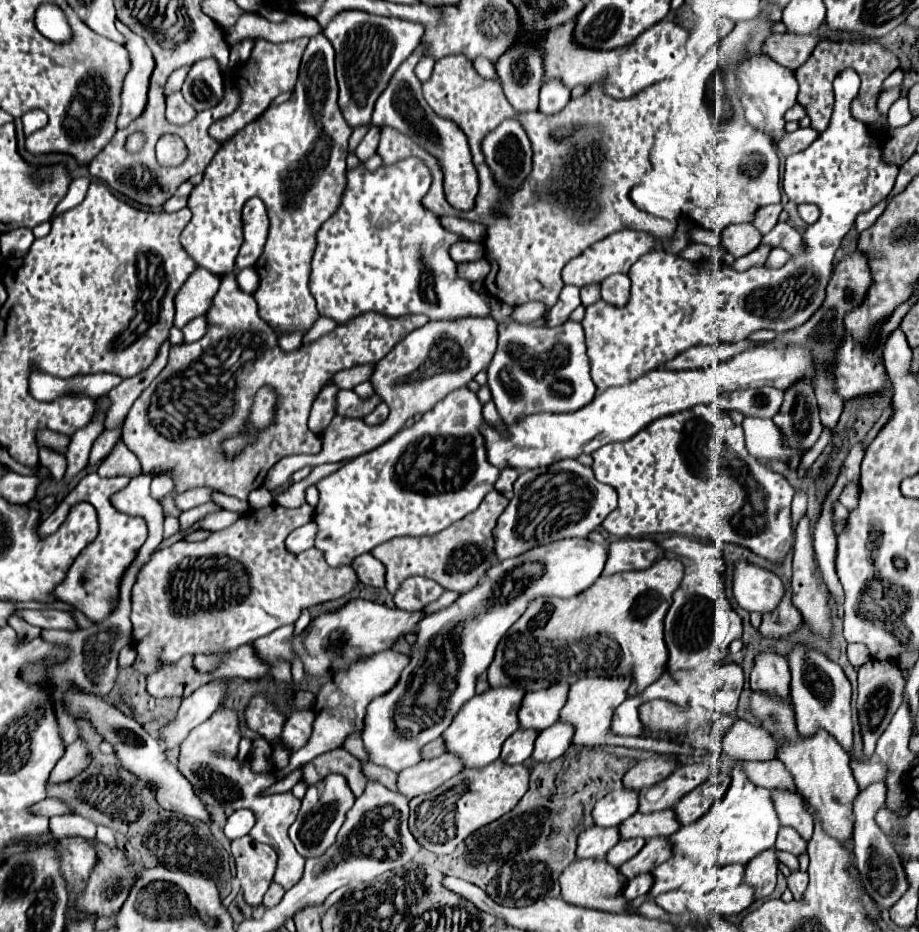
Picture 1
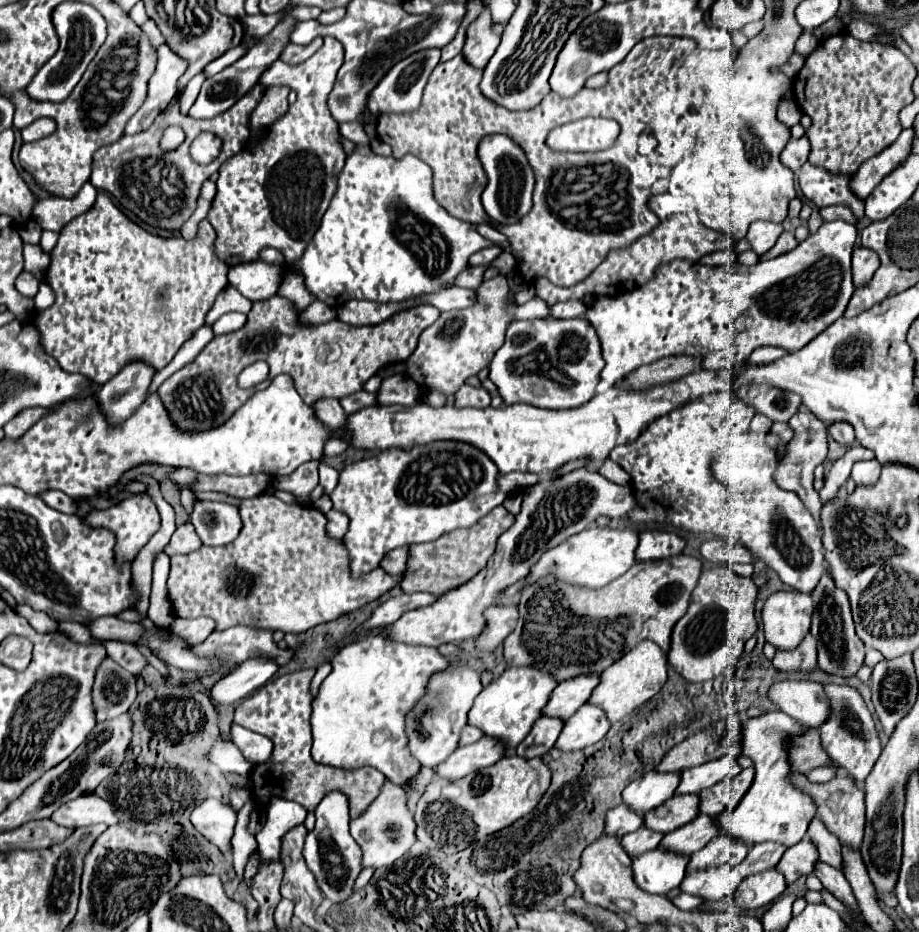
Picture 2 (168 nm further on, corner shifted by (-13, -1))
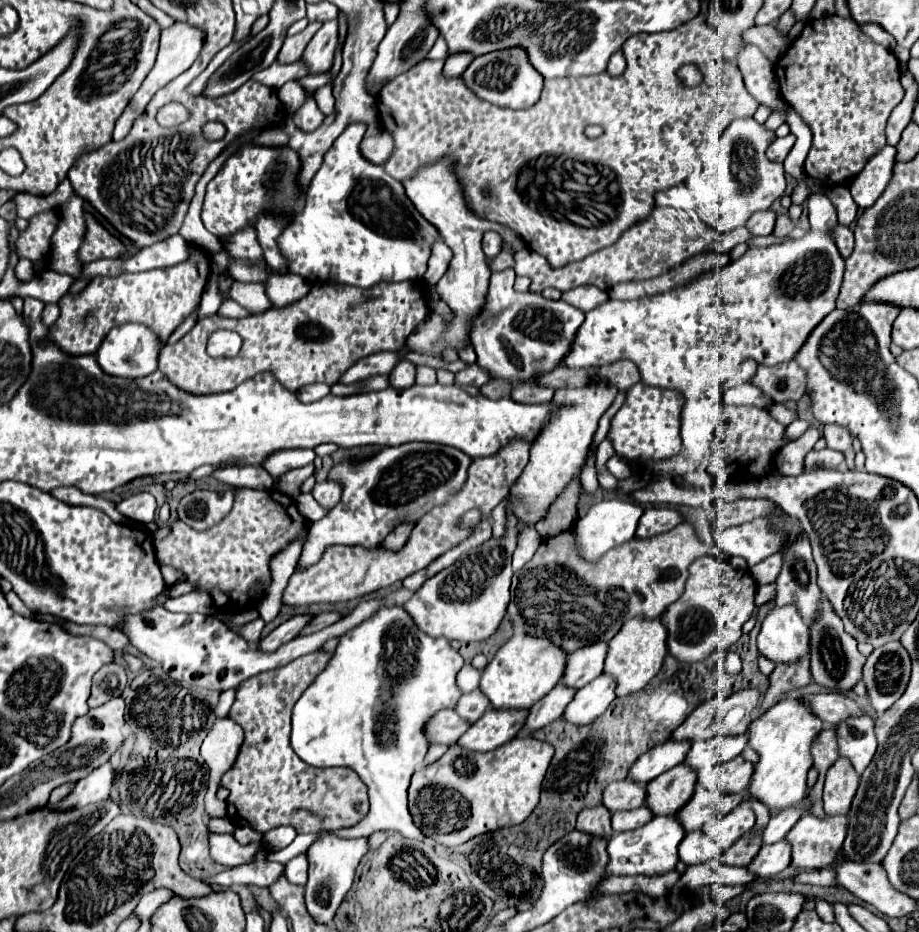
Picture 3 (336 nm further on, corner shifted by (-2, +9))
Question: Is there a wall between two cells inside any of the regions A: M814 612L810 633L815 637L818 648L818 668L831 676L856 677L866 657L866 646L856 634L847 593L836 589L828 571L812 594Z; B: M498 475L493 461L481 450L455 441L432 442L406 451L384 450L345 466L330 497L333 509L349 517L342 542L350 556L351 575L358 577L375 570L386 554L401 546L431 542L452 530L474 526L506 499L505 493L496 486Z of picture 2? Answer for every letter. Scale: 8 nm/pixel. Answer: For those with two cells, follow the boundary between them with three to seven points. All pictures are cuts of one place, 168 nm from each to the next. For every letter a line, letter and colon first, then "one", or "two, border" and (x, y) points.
A: one
B: one

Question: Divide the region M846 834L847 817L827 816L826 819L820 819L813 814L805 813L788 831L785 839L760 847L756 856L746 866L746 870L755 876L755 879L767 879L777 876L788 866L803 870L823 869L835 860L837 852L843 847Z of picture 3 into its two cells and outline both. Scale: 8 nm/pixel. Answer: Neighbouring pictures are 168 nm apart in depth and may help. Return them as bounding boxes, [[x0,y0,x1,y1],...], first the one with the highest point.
[[785,813,847,870],[746,839,791,879]]

